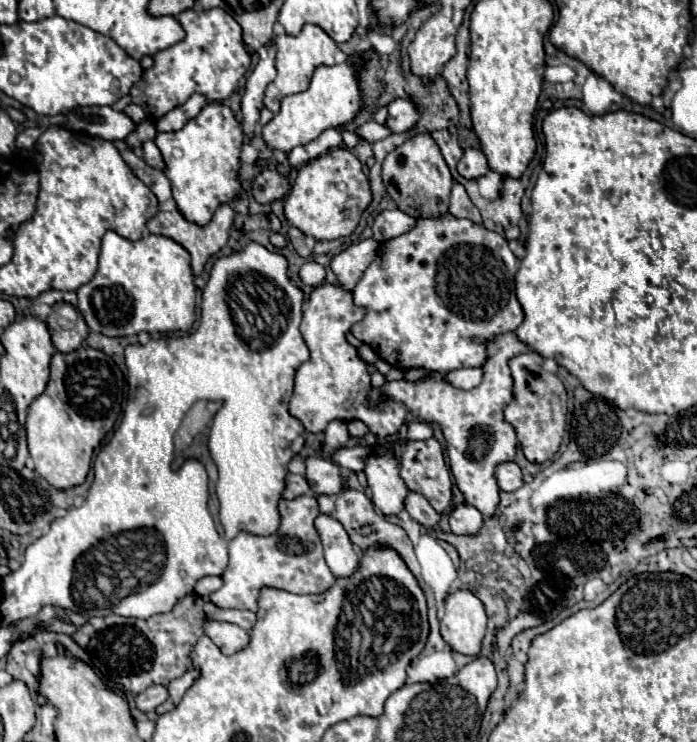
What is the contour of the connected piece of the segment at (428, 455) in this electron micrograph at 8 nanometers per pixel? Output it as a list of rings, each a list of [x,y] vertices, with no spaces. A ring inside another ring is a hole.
[[[435,438],[409,440],[405,444],[403,456],[401,456],[401,478],[403,478],[403,482],[407,484],[409,490],[421,492],[439,514],[451,510],[451,486],[453,486],[451,484],[451,474],[445,466],[441,444]]]

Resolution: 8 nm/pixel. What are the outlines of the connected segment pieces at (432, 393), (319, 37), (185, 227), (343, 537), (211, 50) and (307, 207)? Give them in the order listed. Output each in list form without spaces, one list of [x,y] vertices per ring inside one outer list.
[[[513,332],[493,338],[493,342],[489,342],[487,360],[483,364],[483,380],[473,390],[453,388],[439,374],[431,374],[419,382],[385,382],[379,388],[371,388],[367,396],[367,402],[371,406],[377,406],[385,398],[393,398],[395,402],[403,404],[413,416],[441,426],[455,482],[463,492],[465,502],[477,506],[483,516],[493,514],[499,504],[499,486],[493,476],[495,466],[499,462],[515,460],[517,434],[515,428],[505,420],[503,410],[513,400],[513,376],[509,370],[509,360],[525,354],[527,350],[529,348],[521,340],[517,340]]]
[[[305,24],[297,36],[277,34],[275,36],[275,46],[277,46],[277,54],[275,54],[277,76],[267,86],[267,92],[265,92],[265,106],[273,114],[277,114],[279,104],[285,96],[297,94],[297,92],[303,92],[303,90],[309,88],[309,80],[311,80],[317,66],[333,66],[335,64],[335,54],[339,50],[335,40],[321,26],[315,26],[315,24]]]
[[[221,204],[207,226],[199,226],[195,222],[185,220],[185,216],[179,210],[173,210],[173,212],[159,210],[153,218],[147,220],[147,230],[151,234],[161,234],[161,236],[167,236],[167,238],[173,238],[175,242],[179,242],[191,254],[193,272],[195,272],[195,276],[199,276],[203,272],[203,266],[209,260],[209,256],[217,254],[227,244],[227,238],[229,238],[229,230],[233,226],[233,220],[235,220],[235,212],[233,212],[233,208],[229,204]]]
[[[319,514],[315,518],[315,530],[321,538],[325,562],[333,576],[345,578],[353,574],[353,570],[357,570],[357,562],[361,559],[363,551],[349,540],[345,528],[335,518]]]
[[[223,8],[185,10],[179,14],[179,24],[187,32],[185,40],[157,52],[153,56],[155,64],[145,70],[147,76],[143,72],[141,80],[129,92],[131,102],[145,110],[149,122],[157,122],[173,108],[185,104],[193,94],[203,94],[207,100],[229,98],[251,66],[251,56],[241,38],[241,26]]]
[[[335,148],[299,168],[291,192],[285,198],[285,216],[303,234],[315,236],[315,240],[333,240],[349,236],[357,228],[369,202],[371,190],[361,162],[349,150]]]

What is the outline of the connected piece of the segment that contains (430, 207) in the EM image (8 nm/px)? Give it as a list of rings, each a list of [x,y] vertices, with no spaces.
[[[417,134],[387,154],[383,162],[383,184],[387,188],[387,194],[397,204],[397,208],[413,218],[441,216],[449,210],[449,194],[453,178],[431,134]]]

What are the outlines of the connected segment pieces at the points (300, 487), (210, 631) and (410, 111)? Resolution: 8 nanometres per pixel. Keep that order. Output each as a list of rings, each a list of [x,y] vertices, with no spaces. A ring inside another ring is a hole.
[[[287,474],[283,498],[293,500],[293,498],[303,496],[303,494],[307,494],[307,492],[309,492],[309,484],[307,484],[305,476],[299,476],[299,474]]]
[[[205,620],[203,632],[221,648],[223,654],[235,654],[237,650],[241,650],[249,644],[247,630],[241,630],[239,626],[229,624],[229,622]]]
[[[397,98],[387,106],[387,112],[389,112],[389,116],[385,120],[385,126],[391,132],[407,132],[419,120],[419,112],[411,100]]]

